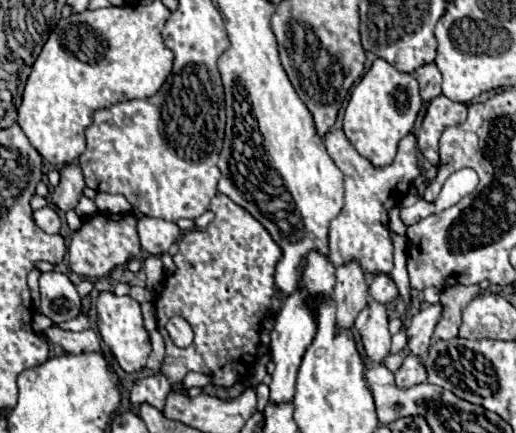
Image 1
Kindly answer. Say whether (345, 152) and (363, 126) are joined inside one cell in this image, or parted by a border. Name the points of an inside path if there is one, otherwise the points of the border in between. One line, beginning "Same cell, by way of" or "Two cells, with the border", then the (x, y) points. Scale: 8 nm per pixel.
Two cells, with the border (343, 130), (352, 141), (354, 148), (364, 158), (371, 160), (372, 164), (375, 164), (377, 167), (384, 166)

